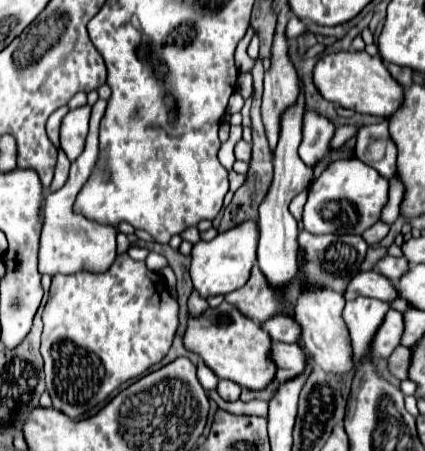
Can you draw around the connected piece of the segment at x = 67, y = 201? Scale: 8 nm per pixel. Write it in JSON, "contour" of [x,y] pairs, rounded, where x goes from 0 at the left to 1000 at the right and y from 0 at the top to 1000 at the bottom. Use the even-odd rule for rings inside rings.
{"contour":[[[233,220],[219,233],[200,335],[186,344],[181,357],[167,361],[167,384],[162,384],[158,406],[139,424],[111,432],[111,446],[106,446],[106,499],[101,499],[96,552],[92,552],[92,601],[101,610],[181,605],[191,596],[209,596],[209,601],[233,605],[233,601],[256,596],[261,583],[275,570],[275,539],[271,539],[275,508],[256,503],[256,499],[209,490],[205,481],[195,481],[195,477],[172,468],[172,450],[176,450],[181,428],[209,401],[209,388],[219,384],[219,375],[228,370],[228,357],[233,357],[233,273],[238,273],[238,264],[247,255],[247,242],[252,242],[247,220]]]}

